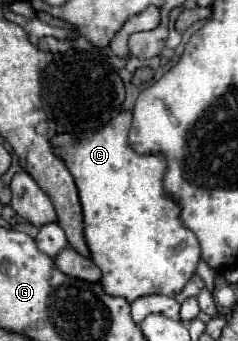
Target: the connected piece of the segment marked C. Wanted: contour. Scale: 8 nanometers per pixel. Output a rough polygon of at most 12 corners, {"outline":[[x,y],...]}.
{"outline":[[132,115],[52,139],[108,295],[176,295],[200,261]]}

